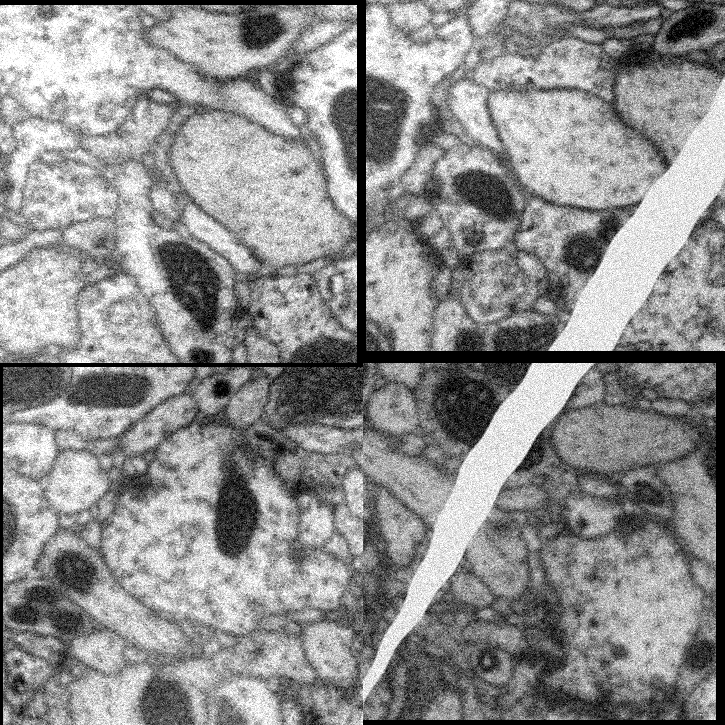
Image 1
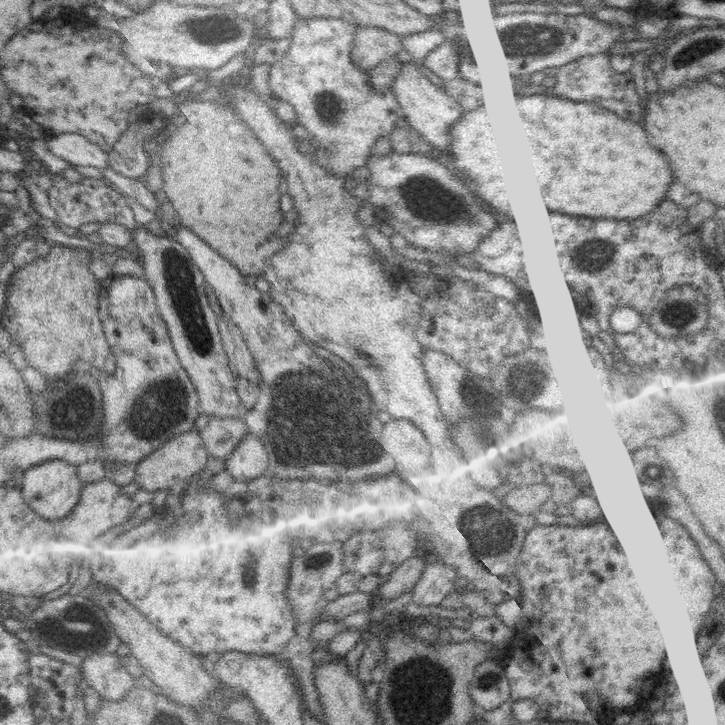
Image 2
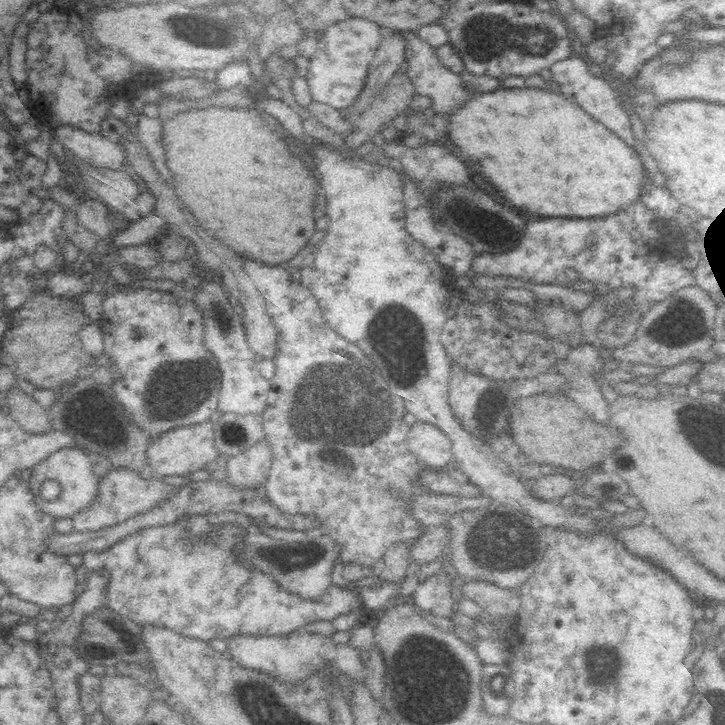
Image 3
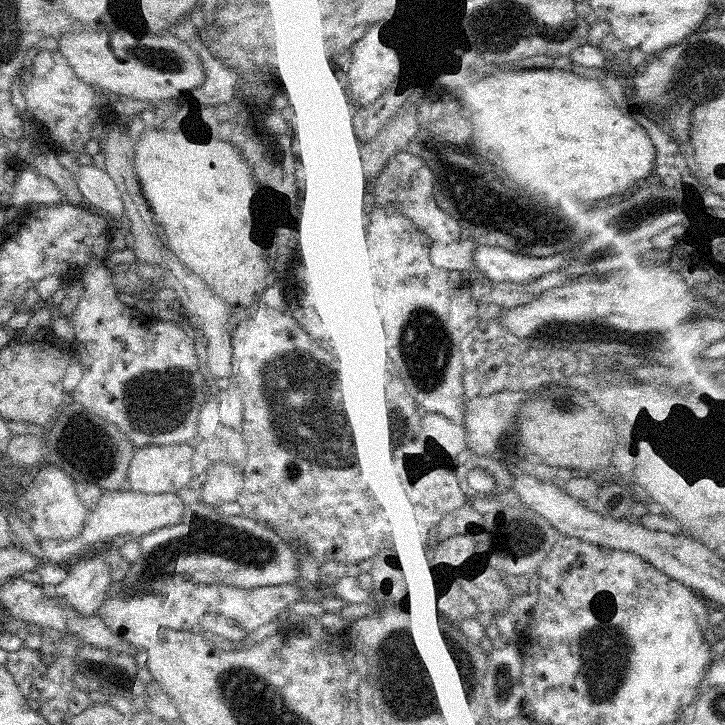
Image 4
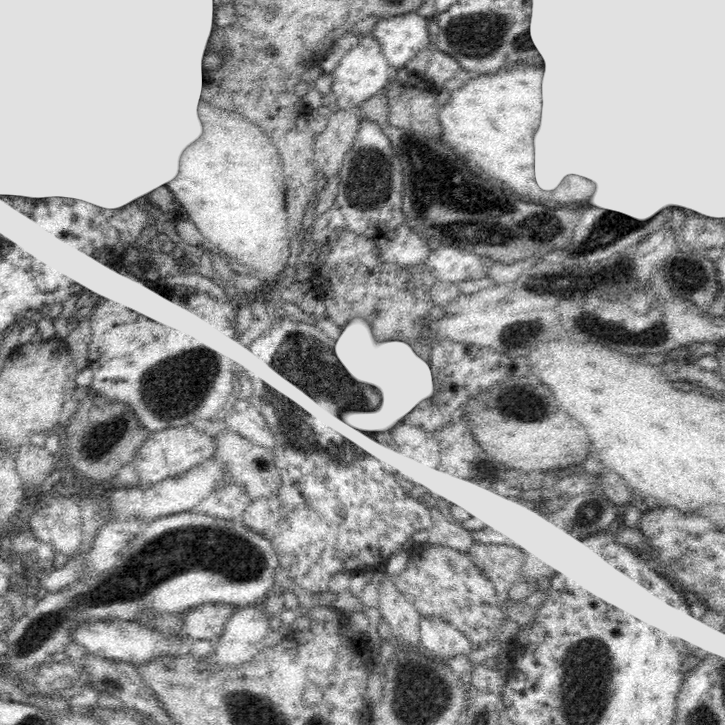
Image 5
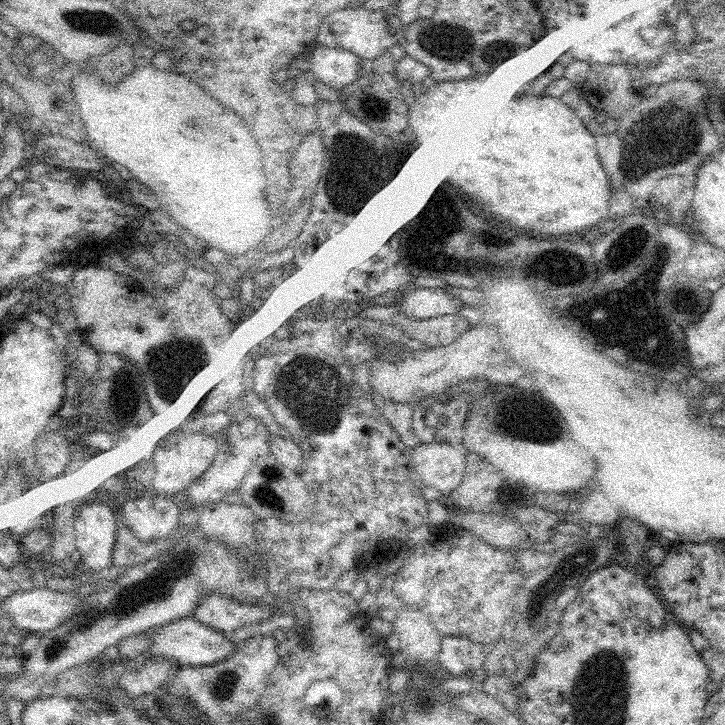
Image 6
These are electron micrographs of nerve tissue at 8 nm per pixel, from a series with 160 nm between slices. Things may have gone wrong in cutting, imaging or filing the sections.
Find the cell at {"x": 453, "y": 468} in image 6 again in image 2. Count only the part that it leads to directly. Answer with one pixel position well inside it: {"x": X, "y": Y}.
{"x": 404, "y": 445}

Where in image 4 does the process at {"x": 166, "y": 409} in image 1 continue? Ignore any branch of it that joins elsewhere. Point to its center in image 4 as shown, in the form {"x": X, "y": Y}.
{"x": 155, "y": 469}

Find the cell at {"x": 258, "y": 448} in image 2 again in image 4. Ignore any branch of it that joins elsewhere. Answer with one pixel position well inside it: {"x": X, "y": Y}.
{"x": 224, "y": 483}

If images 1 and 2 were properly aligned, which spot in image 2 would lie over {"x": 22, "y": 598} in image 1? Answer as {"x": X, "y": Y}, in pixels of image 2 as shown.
{"x": 38, "y": 608}

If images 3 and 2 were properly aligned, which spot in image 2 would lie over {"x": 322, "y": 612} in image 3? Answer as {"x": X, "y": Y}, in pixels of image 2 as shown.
{"x": 309, "y": 627}

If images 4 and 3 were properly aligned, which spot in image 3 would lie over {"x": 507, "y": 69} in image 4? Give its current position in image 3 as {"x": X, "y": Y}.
{"x": 483, "y": 86}

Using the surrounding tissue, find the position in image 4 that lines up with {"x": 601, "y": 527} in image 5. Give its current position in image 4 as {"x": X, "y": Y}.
{"x": 614, "y": 534}

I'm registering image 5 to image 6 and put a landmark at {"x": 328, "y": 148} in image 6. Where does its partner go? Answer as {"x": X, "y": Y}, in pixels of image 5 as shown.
{"x": 343, "y": 156}

